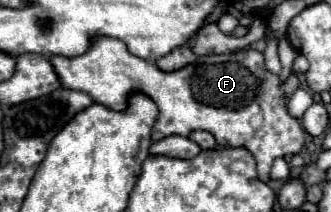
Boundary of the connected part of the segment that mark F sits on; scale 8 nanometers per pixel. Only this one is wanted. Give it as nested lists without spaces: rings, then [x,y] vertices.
[[[95,38],[93,46],[77,58],[51,56],[55,72],[65,88],[87,92],[95,102],[123,112],[127,110],[127,98],[133,92],[149,96],[157,108],[157,124],[153,126],[153,140],[179,134],[189,136],[193,130],[207,130],[215,136],[215,142],[223,148],[245,146],[257,160],[259,180],[269,182],[269,170],[275,158],[299,154],[305,144],[305,130],[297,118],[287,112],[287,96],[299,86],[299,78],[293,74],[287,82],[265,70],[261,56],[255,50],[239,54],[211,54],[199,56],[195,64],[175,72],[161,72],[149,60],[131,56],[127,46],[115,38]]]

